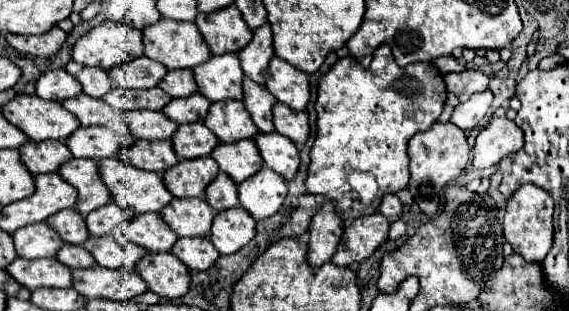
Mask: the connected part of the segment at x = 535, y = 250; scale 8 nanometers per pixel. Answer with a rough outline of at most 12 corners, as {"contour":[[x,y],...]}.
{"contour":[[531,183],[507,201],[503,235],[527,261],[553,243],[553,197]]}

